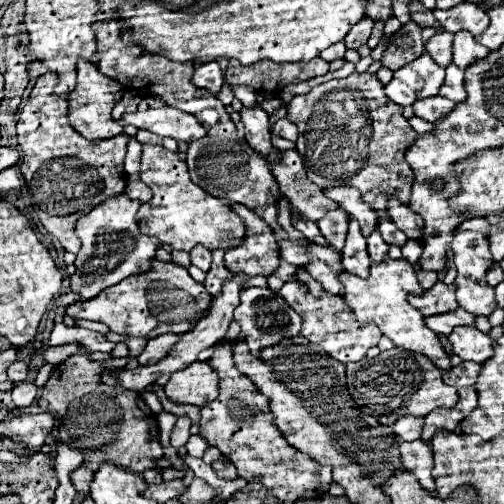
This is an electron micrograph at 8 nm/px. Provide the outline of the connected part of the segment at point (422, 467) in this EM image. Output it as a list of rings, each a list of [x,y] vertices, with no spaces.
[[[416,439],[412,443],[400,441],[398,449],[400,449],[404,469],[412,471],[424,489],[434,491],[434,479],[430,475],[430,469],[434,465],[432,463],[432,445],[424,443],[422,439]]]

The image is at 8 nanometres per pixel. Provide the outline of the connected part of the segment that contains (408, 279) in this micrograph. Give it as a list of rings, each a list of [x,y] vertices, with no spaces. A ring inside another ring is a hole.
[[[384,257],[380,263],[372,263],[368,279],[360,279],[352,273],[342,271],[340,273],[340,283],[344,285],[342,299],[354,311],[356,319],[360,319],[362,323],[376,323],[380,327],[380,331],[386,337],[390,337],[396,347],[402,347],[402,349],[408,349],[408,351],[414,351],[414,353],[422,353],[422,355],[430,357],[436,367],[450,369],[450,357],[444,353],[444,349],[438,341],[438,335],[432,333],[424,325],[422,313],[406,301],[408,293],[420,295],[422,287],[418,285],[414,267],[404,257],[402,259]]]

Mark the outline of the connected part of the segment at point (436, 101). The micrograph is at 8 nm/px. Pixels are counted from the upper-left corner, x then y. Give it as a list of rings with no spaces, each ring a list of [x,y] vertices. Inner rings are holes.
[[[438,95],[436,97],[428,97],[428,99],[420,99],[420,101],[416,101],[412,105],[414,115],[418,115],[418,117],[430,121],[430,123],[434,123],[440,117],[444,117],[452,107],[454,107],[452,101],[448,101],[444,97],[438,97]]]

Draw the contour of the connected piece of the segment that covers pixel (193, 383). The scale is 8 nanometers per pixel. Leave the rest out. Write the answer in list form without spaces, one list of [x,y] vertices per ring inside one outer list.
[[[194,361],[186,369],[172,373],[164,391],[174,403],[202,407],[218,397],[218,375],[208,361]]]

